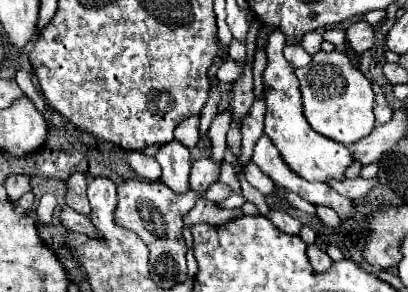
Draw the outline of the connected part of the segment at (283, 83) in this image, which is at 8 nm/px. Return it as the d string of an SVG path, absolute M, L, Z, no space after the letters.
M272 28L266 36L268 46L268 66L264 70L264 96L266 96L266 122L264 132L270 136L274 146L280 150L284 162L304 180L310 182L328 182L328 180L344 180L346 168L352 164L352 154L348 146L320 136L314 132L302 112L302 96L298 88L298 80L294 68L284 60L282 50L286 46L286 36L280 28Z

